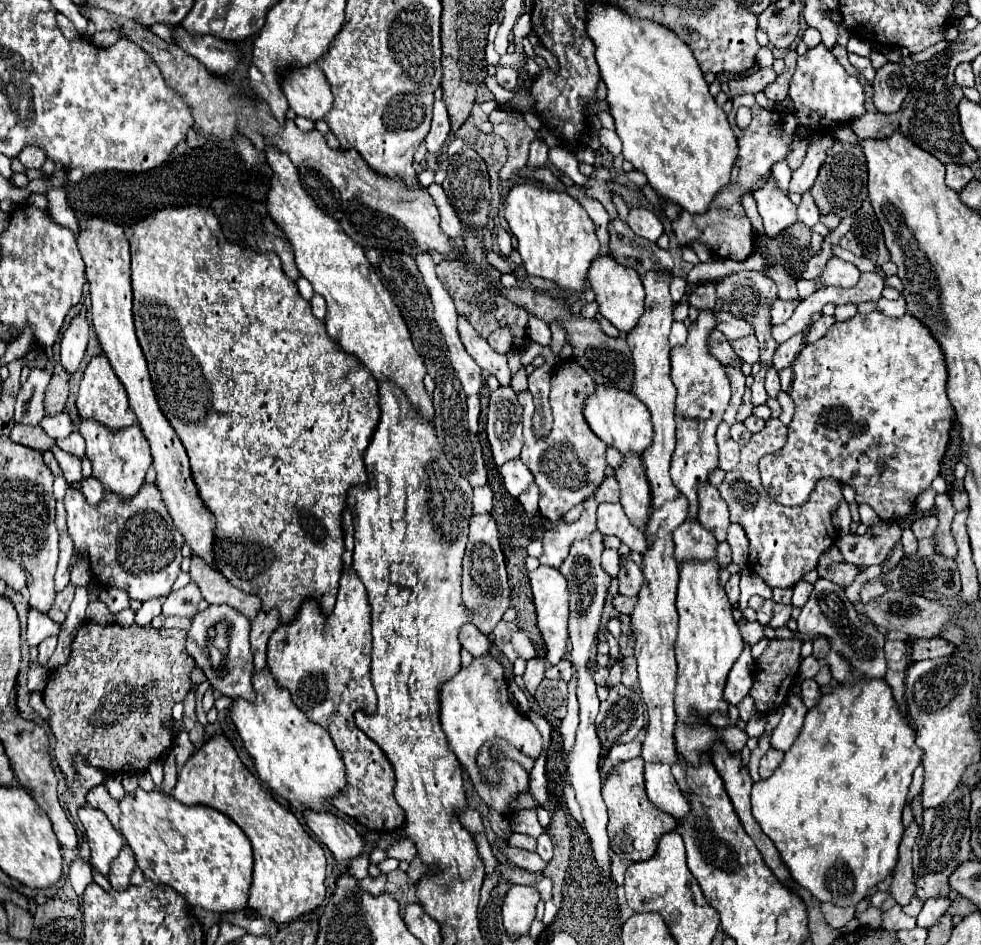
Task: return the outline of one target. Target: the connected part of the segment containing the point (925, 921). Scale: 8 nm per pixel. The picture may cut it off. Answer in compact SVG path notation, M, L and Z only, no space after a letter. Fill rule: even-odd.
M928 898L924 902L922 912L918 914L918 926L930 928L946 912L948 906L950 906L950 900L948 898Z

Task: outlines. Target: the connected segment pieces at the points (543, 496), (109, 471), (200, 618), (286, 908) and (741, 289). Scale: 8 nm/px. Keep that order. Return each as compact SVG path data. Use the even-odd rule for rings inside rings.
M566 360L552 376L550 390L550 406L554 414L554 428L546 440L540 440L532 434L532 414L534 404L530 392L518 394L518 402L524 408L522 424L524 424L524 448L520 458L526 462L534 480L540 488L540 514L548 520L560 520L570 508L582 504L588 494L592 494L600 482L604 480L606 470L606 446L592 434L590 426L584 422L582 408L584 398L594 390L594 382L586 370L580 368L578 362Z
M82 420L78 424L78 430L80 430L82 438L86 440L86 458L92 462L92 476L102 482L106 492L114 492L122 500L130 500L144 484L146 470L152 464L148 440L144 438L138 424L124 428L120 432L110 432L108 428L100 426L98 422Z
M228 604L208 606L204 612L192 618L192 626L186 638L186 652L194 658L196 666L202 668L208 682L230 698L246 698L254 700L252 690L252 652L248 640L250 622L244 614L230 608Z
M212 736L188 758L178 774L172 796L182 804L204 804L226 814L250 838L254 848L254 880L248 908L252 912L270 918L276 924L286 924L322 904L326 894L326 856L322 846L310 838L298 818L276 802L246 770L226 736Z
M740 272L740 274L732 274L732 276L726 276L726 278L718 280L716 282L716 296L720 300L724 300L724 298L732 300L730 312L736 314L736 316L748 318L748 322L752 322L752 326L756 326L756 336L758 336L758 342L760 342L760 364L762 366L772 364L774 350L778 346L772 340L772 334L770 334L770 326L772 326L770 324L770 304L778 298L776 296L776 284L770 278L764 278L762 274Z

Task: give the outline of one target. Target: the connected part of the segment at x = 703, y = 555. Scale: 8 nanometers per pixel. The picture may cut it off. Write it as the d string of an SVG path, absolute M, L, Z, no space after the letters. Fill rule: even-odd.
M686 518L674 530L674 544L676 544L676 560L712 560L716 558L716 538L698 522Z

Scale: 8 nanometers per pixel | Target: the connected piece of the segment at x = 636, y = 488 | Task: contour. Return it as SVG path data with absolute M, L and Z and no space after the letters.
M624 454L624 460L614 468L614 476L620 484L620 504L636 528L644 528L650 510L650 486L644 478L644 466L640 456Z

